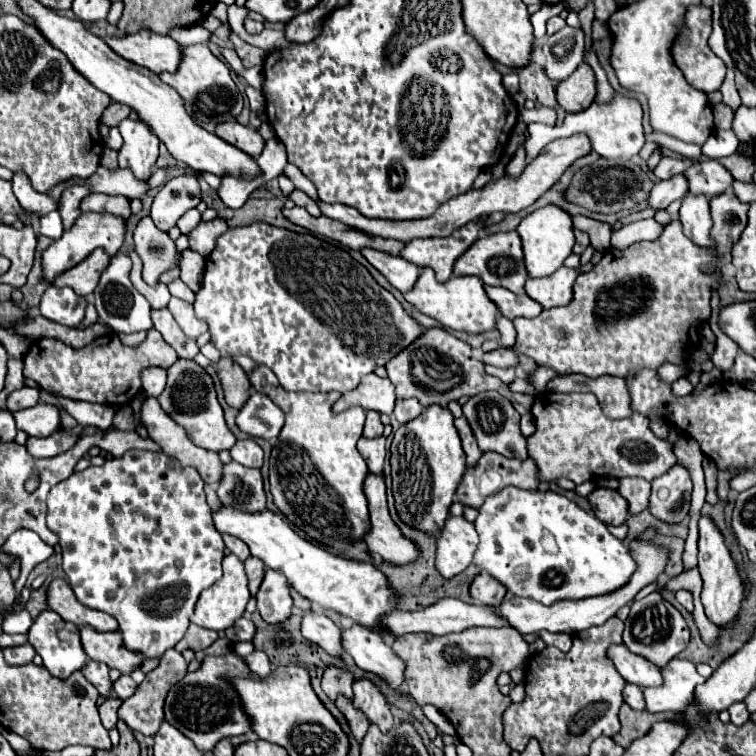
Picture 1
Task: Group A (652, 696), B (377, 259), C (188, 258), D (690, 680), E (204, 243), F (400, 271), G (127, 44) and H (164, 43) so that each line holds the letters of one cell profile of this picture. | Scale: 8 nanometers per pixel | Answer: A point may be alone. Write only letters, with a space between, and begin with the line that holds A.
A D
B F
C
E
G H

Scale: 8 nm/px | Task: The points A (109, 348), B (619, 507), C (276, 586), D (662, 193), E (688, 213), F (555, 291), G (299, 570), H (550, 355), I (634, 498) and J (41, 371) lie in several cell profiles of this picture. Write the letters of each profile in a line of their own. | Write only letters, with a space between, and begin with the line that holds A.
A J
B
C
D
E
F
G
H
I

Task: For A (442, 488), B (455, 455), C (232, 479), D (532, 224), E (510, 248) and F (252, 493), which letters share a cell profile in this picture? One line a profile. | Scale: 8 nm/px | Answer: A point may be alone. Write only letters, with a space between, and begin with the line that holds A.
A B
C F
D
E

